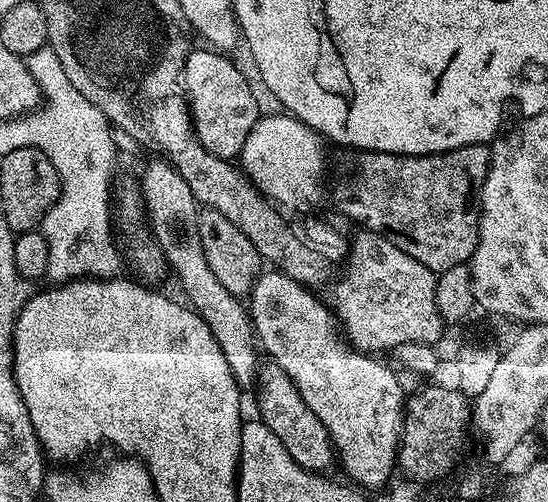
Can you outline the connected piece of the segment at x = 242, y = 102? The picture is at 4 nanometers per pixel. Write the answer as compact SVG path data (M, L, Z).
M200 46L188 53L184 67L184 91L188 94L188 106L192 109L192 127L196 129L196 139L214 154L223 160L235 161L240 155L242 146L246 146L246 138L250 130L256 125L256 96L248 85L248 80L231 64L227 55L207 47Z

